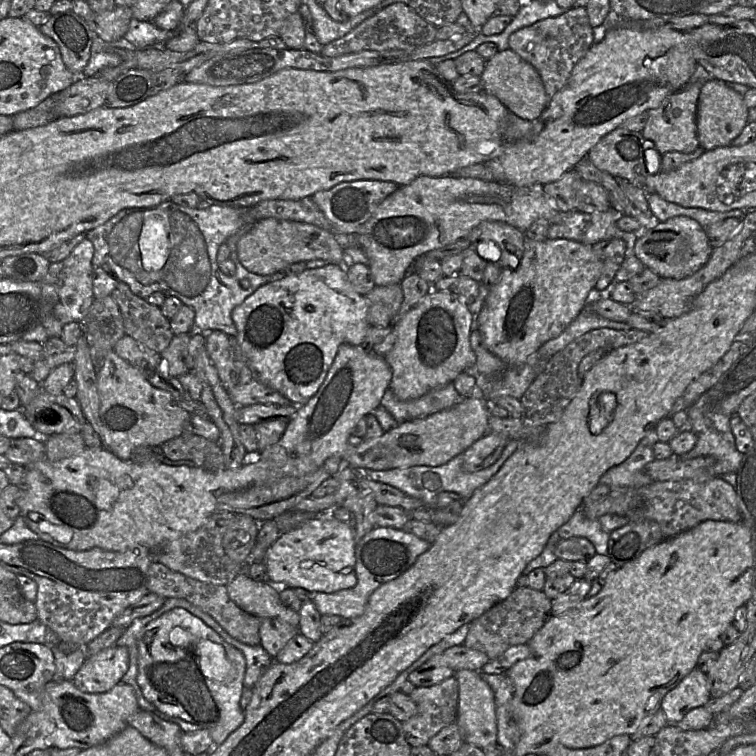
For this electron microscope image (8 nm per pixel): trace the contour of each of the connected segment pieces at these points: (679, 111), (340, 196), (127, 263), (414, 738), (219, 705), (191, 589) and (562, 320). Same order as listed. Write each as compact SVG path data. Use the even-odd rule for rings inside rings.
M687 83L682 89L671 94L659 107L647 111L648 120L642 135L655 144L661 155L672 151L691 153L700 145L696 120L699 94L704 83Z
M355 180L342 182L329 190L318 191L312 197L325 216L344 233L359 235L360 228L373 216L378 206L401 187L383 180Z
M173 200L162 202L157 206L125 208L104 224L86 233L86 237L94 245L93 268L102 265L109 266L119 281L125 282L134 294L144 299L156 291L162 291L166 296L179 298L184 305L194 310L195 330L200 332L220 330L234 339L237 329L232 320L233 309L260 286L280 280L285 276L285 272L267 275L252 274L241 265L237 256L237 243L253 225L246 225L246 211L248 210L246 208L214 203L207 208L199 209L179 205ZM228 238L230 258L236 264L234 275L223 273L217 262L219 247Z
M456 676L429 687L416 687L410 694L417 713L403 723L411 747L428 745L444 727L457 721L459 685Z
M173 608L139 632L137 649L137 682L144 697L160 711L207 729L217 746L244 722L240 699L245 657L201 619L183 608Z
M152 562L148 572L148 590L149 593L156 594L164 599L185 599L214 618L233 638L247 645L261 645L259 634L261 619L246 612L232 601L225 585L203 583L174 572L161 563Z
M526 237L520 261L516 269L502 269L478 316L478 330L484 345L509 366L522 366L544 343L561 334L578 317L602 272L602 262L591 245L568 239L535 241Z

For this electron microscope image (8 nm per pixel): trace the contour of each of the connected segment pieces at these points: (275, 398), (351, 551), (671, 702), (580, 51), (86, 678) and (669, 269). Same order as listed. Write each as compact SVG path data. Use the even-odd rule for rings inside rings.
M247 363L241 364L239 381L228 395L238 407L252 404L292 404L281 393L258 380Z
M329 513L316 515L300 526L283 532L266 550L267 579L278 587L303 588L311 594L353 588L357 584L356 544L354 529L348 524Z
M695 668L662 699L660 709L668 724L677 724L692 709L710 700L706 673Z
M577 5L559 16L537 21L530 26L513 32L509 36L509 48L531 64L541 76L549 101L564 88L573 68L594 43L595 29L590 25L587 10L584 6Z
M113 646L87 657L72 682L86 693L104 693L121 682L129 667L129 651Z
M676 216L642 231L637 239L634 251L643 265L660 278L683 279L699 270L709 259L713 245L705 229L694 219Z

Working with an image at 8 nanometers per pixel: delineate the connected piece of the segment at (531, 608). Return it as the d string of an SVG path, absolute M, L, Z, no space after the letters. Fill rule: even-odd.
M516 587L505 600L469 623L469 631L463 645L481 651L490 660L494 660L510 647L528 643L552 616L551 607L552 602L543 590Z

